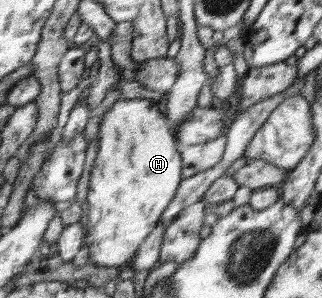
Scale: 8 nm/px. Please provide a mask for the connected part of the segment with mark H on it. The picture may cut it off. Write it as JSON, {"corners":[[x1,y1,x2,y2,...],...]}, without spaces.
{"corners":[[121,98,115,100,111,108,103,115,97,131,97,153,93,161,93,170,89,177,89,263,103,265,124,265,131,255,146,242,151,231,157,227,159,219,174,200,181,186,181,157,175,151,175,137,167,125,165,115,151,99]]}

